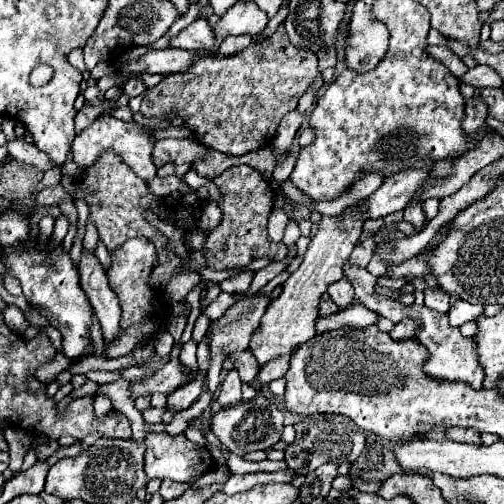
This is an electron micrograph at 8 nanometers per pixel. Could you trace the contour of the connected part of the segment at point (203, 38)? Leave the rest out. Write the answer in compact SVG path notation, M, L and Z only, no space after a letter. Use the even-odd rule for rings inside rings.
M195 20L185 30L169 40L169 48L183 48L183 50L203 50L213 46L213 30L205 20Z

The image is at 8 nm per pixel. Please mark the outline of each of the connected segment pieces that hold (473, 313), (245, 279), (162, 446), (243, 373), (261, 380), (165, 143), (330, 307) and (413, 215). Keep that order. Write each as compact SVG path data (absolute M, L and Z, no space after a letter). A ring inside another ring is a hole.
M455 300L447 312L451 326L463 326L465 322L475 322L481 314L483 314L481 304L469 304L465 300Z
M239 272L239 274L235 274L235 276L227 278L227 280L223 280L219 286L221 286L223 292L243 294L243 292L249 288L251 280L253 280L253 272Z
M149 434L145 438L145 474L149 478L171 478L175 482L187 482L191 478L203 476L205 472L213 470L215 462L211 452L205 446L193 444L185 438L185 434L171 436L171 434Z
M245 350L245 352L237 352L237 354L233 354L231 358L235 360L235 370L239 372L241 382L251 386L253 380L255 380L255 376L259 374L259 364L257 364L255 356L253 356L249 350Z
M295 346L291 352L287 352L287 354L279 356L279 358L269 360L269 364L265 364L265 366L261 368L261 374L257 376L257 384L253 384L253 388L257 388L257 390L259 390L259 388L267 386L271 380L283 378L283 376L285 376L285 372L287 372L287 368L289 368L289 360L291 360L291 356L295 354L295 350L297 350L297 346Z
M193 138L183 140L157 140L153 148L153 162L157 168L165 166L167 162L175 164L175 174L183 180L183 174L191 168L191 162L205 152L205 146Z
M325 294L325 296L321 298L321 304L319 304L319 316L331 316L331 314L335 314L337 310L339 310L339 306L331 300L329 294Z
M413 200L411 204L407 204L407 208L403 210L405 214L405 222L409 222L411 226L415 226L415 230L419 232L421 228L425 228L427 218L423 212L423 200Z

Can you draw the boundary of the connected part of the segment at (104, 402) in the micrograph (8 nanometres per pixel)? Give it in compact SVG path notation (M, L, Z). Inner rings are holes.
M100 388L97 389L94 397L94 410L97 417L104 416L112 409L112 402L109 397L103 394Z

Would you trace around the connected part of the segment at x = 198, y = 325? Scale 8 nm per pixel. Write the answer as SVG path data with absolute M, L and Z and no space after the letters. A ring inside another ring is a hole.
M201 314L194 324L191 339L197 344L200 343L203 337L206 335L209 325L210 325L209 317L207 317L204 314Z

